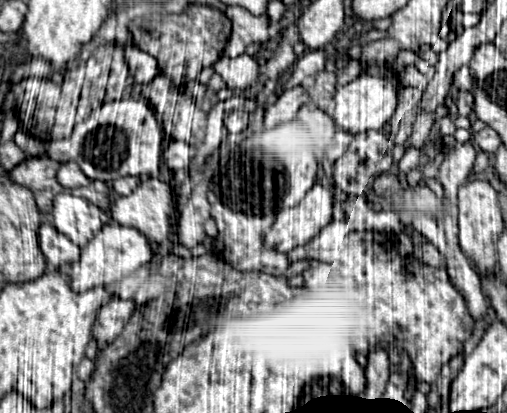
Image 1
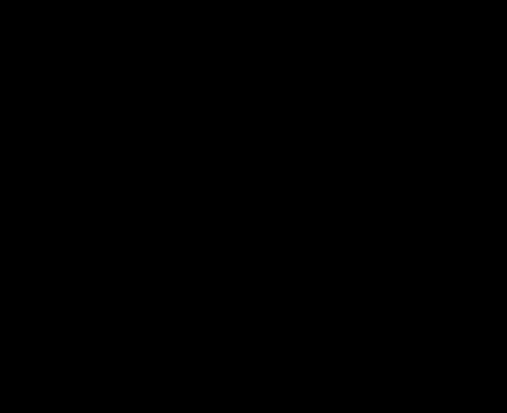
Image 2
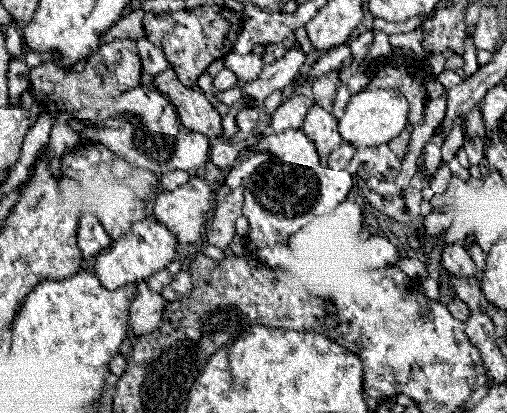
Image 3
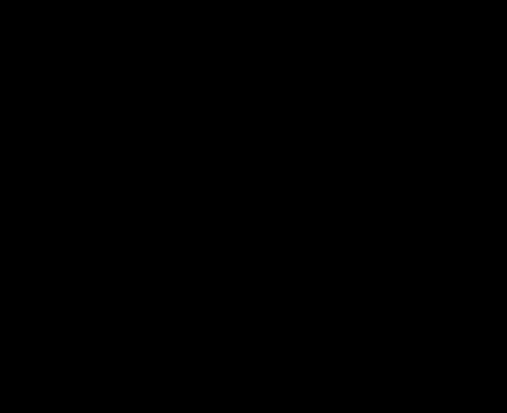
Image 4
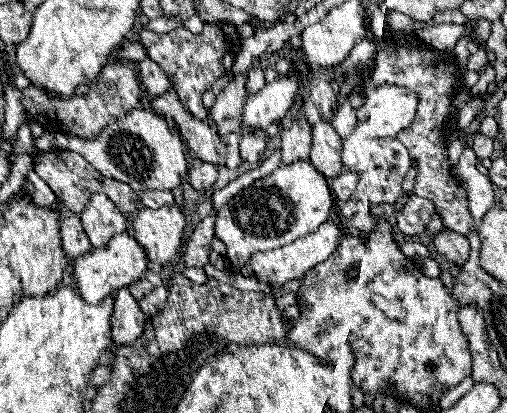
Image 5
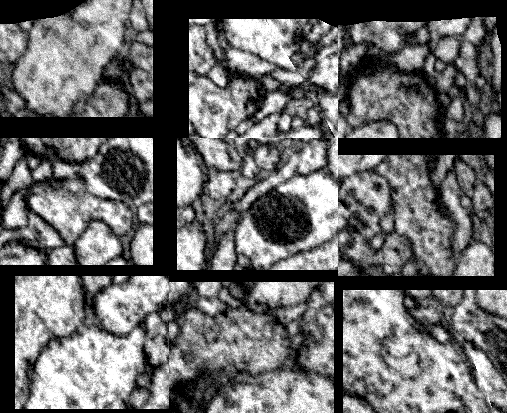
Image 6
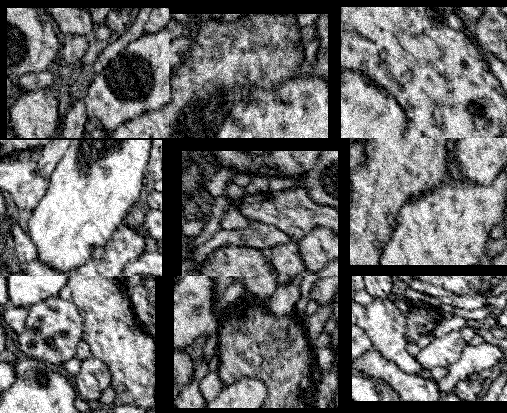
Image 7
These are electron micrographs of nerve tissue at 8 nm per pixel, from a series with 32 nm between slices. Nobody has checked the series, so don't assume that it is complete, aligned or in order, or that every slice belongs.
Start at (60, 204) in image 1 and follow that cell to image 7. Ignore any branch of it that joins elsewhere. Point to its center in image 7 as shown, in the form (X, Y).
(324, 245)

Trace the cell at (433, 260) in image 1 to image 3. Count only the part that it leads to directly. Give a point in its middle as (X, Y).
(457, 307)

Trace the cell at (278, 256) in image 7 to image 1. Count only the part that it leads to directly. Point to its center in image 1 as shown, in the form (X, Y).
(58, 248)

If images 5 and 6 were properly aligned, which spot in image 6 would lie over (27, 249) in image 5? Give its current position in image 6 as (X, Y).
(48, 293)

